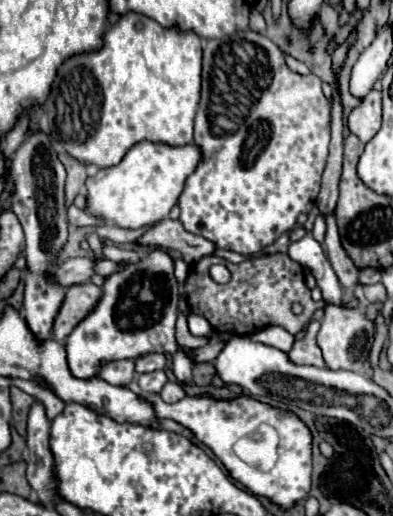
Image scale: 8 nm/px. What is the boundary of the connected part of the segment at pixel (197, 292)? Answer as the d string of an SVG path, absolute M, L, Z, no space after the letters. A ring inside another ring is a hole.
M270 254L246 260L242 264L232 264L220 256L204 256L190 272L184 282L184 294L188 306L194 314L204 316L216 332L230 334L252 334L268 324L286 328L290 334L298 334L314 310L324 306L324 300L314 302L310 290L304 284L304 270L288 254ZM212 264L224 264L232 272L232 280L226 284L216 284L208 268ZM294 304L302 306L302 312L294 312Z

